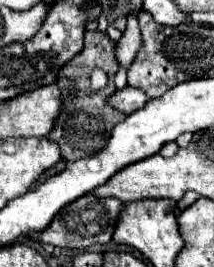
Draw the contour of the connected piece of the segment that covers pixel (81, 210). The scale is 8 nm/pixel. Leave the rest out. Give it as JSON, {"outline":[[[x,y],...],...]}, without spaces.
{"outline":[[[83,195],[75,199],[71,205],[67,205],[63,211],[59,211],[57,217],[53,217],[53,221],[47,225],[47,229],[43,229],[41,233],[33,233],[33,241],[51,243],[55,247],[59,245],[67,249],[85,249],[85,247],[91,247],[93,243],[109,243],[121,205],[123,203],[113,197],[99,199],[93,195]]]}

